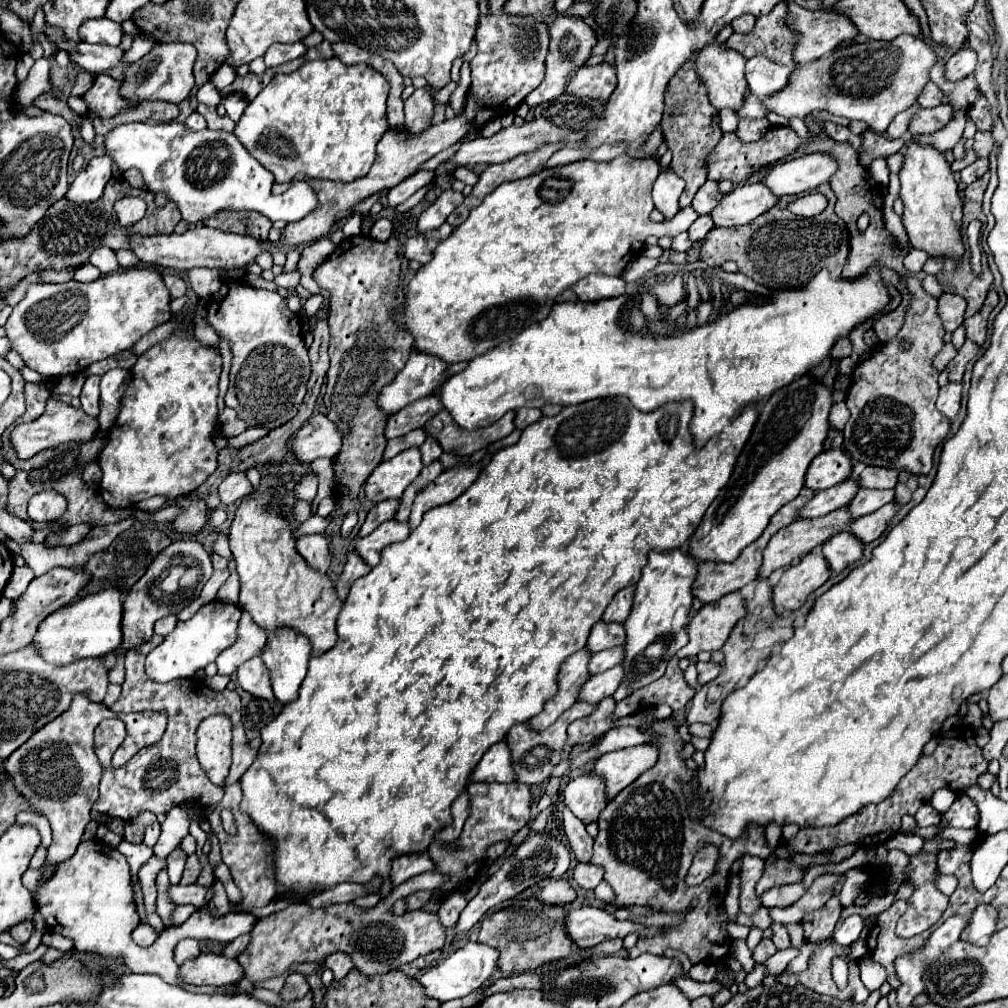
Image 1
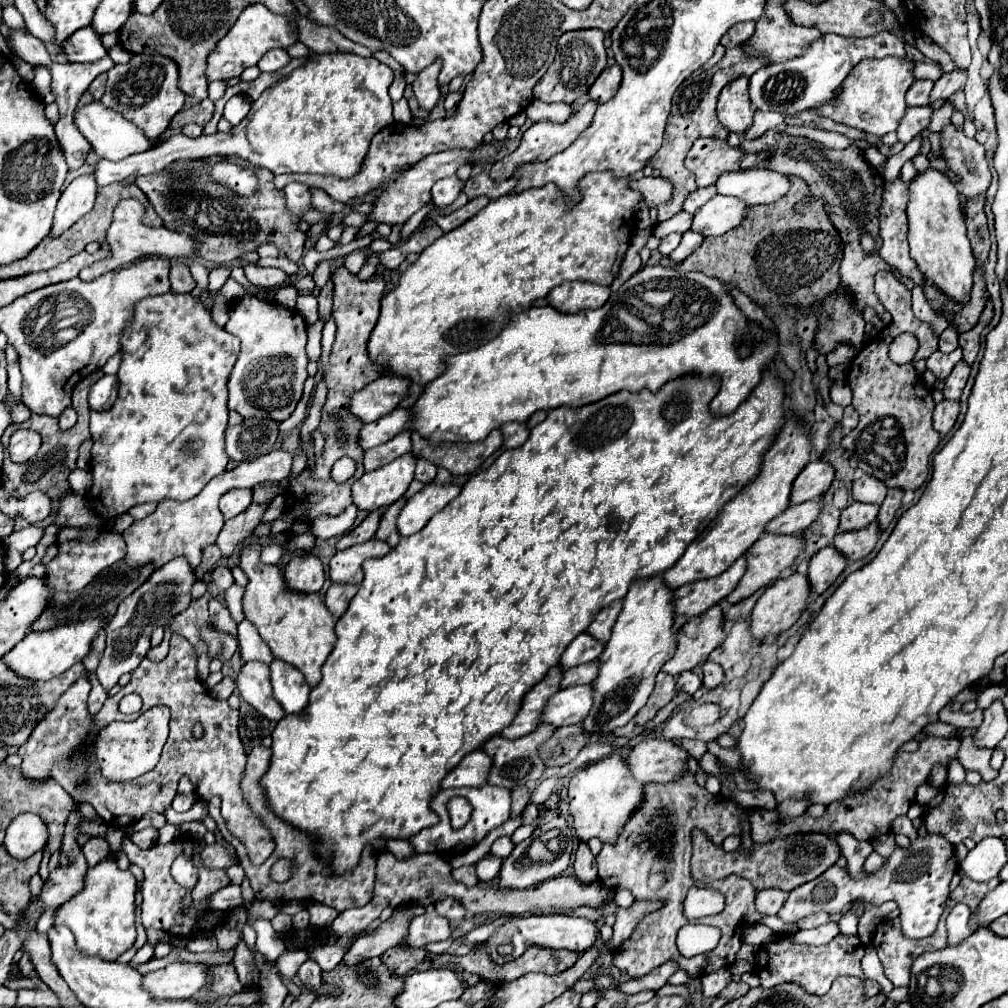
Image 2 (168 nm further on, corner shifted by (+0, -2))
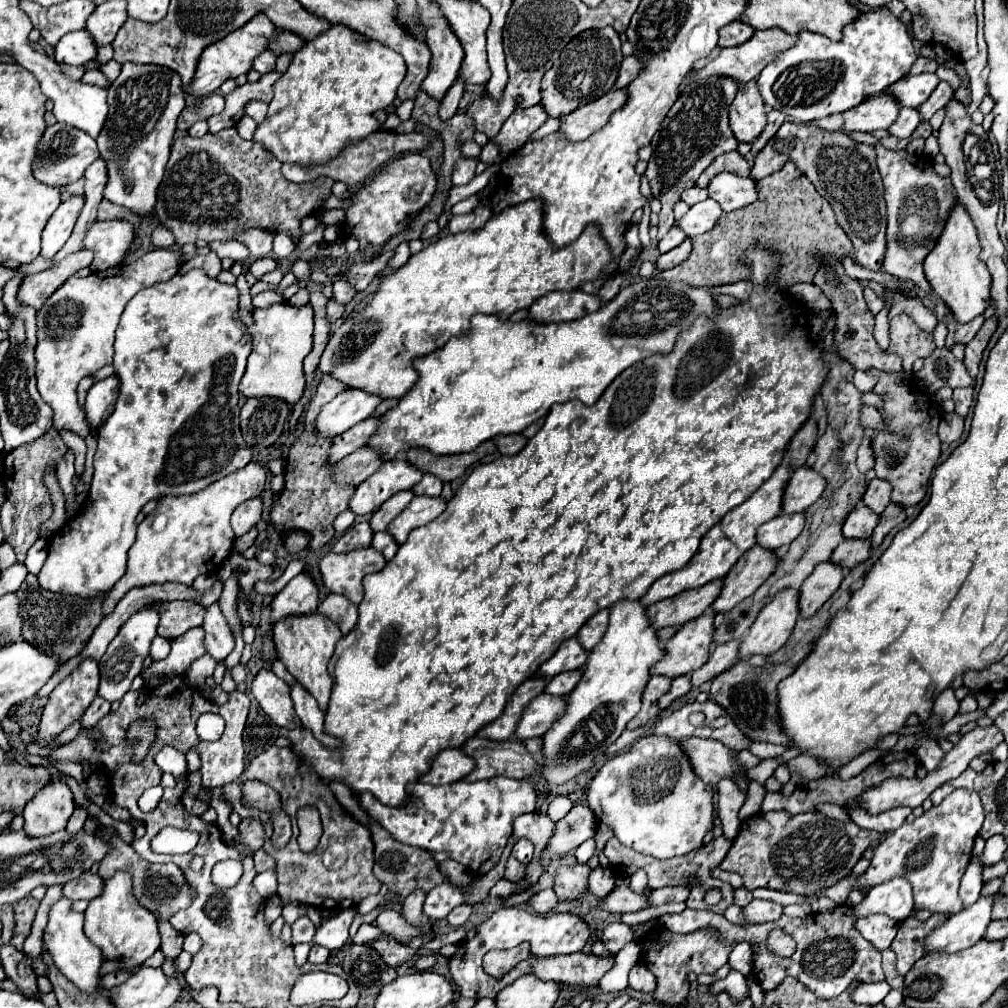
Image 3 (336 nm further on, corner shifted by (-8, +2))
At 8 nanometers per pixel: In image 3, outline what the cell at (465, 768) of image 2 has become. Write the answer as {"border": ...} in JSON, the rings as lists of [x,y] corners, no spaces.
{"border":[[[461,748],[459,750],[445,750],[433,762],[433,768],[421,776],[425,784],[453,784],[463,780],[473,772],[475,760],[467,756]]]}

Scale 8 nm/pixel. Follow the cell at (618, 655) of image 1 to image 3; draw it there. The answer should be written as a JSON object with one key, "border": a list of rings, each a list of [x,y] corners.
{"border":[[[571,670],[571,672],[563,672],[563,674],[553,676],[549,680],[549,688],[545,692],[549,692],[549,694],[569,694],[575,688],[575,684],[579,684],[579,680],[583,676],[581,672],[583,670]]]}

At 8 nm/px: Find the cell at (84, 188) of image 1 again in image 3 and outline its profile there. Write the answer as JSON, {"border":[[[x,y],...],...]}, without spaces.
{"border":[[[71,196],[65,202],[61,202],[61,206],[55,210],[49,224],[45,226],[41,256],[51,258],[53,254],[59,252],[59,248],[67,242],[67,238],[73,232],[73,226],[83,210],[83,204],[85,204],[83,196]]]}

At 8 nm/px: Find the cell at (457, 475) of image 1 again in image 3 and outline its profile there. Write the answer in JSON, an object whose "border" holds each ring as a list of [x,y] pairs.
{"border":[[[415,496],[411,500],[411,504],[387,526],[387,532],[399,544],[403,544],[413,528],[433,522],[445,508],[447,508],[447,500],[443,500],[441,496],[437,496],[437,498]]]}

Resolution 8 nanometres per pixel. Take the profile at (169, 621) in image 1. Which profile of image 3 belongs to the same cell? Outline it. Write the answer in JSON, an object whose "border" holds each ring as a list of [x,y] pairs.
{"border":[[[155,636],[153,644],[151,644],[151,658],[153,660],[163,660],[169,654],[169,648],[171,648],[171,642],[167,638]]]}

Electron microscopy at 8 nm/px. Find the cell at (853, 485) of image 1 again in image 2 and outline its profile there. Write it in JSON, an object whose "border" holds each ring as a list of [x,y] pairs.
{"border":[[[809,500],[805,504],[789,506],[783,514],[779,514],[775,520],[771,520],[765,526],[765,532],[777,534],[777,536],[799,534],[819,516],[819,512],[821,512],[821,502],[819,500]]]}

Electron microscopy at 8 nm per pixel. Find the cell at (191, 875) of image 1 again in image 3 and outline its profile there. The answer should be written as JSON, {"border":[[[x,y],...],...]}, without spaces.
{"border":[[[241,820],[239,824],[239,836],[235,838],[237,844],[243,844],[251,854],[255,854],[263,846],[263,828],[257,820]]]}

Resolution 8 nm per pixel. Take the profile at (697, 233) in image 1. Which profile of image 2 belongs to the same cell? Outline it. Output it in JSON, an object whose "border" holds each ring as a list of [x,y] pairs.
{"border":[[[685,232],[683,234],[683,238],[681,238],[681,244],[669,254],[669,260],[671,262],[683,262],[689,254],[693,254],[697,248],[699,248],[699,244],[703,242],[703,236],[701,234],[697,234],[697,232]]]}

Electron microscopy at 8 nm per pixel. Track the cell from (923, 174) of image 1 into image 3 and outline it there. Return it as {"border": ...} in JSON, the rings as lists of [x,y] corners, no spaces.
{"border":[[[955,202],[949,210],[949,218],[943,226],[941,236],[937,238],[933,250],[925,258],[925,276],[933,286],[935,294],[945,300],[945,304],[953,310],[955,318],[965,324],[975,316],[983,314],[989,304],[989,290],[991,290],[991,274],[985,264],[979,260],[981,244],[977,236],[977,228],[969,214],[965,212],[961,202]]]}

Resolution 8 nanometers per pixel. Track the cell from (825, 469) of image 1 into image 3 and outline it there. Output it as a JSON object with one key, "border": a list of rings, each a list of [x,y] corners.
{"border":[[[799,466],[793,470],[791,480],[783,496],[783,514],[805,512],[813,502],[817,502],[827,486],[827,480],[809,466]]]}

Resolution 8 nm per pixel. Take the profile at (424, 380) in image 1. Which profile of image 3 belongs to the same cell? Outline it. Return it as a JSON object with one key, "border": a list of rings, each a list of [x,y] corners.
{"border":[[[349,388],[335,396],[329,404],[325,404],[325,408],[321,408],[321,414],[315,422],[315,430],[321,436],[337,436],[355,426],[357,422],[369,418],[381,402],[383,398],[377,394]]]}

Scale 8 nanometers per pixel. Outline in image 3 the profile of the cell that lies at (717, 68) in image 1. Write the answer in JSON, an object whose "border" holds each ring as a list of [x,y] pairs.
{"border":[[[749,80],[743,84],[729,108],[729,126],[739,142],[751,142],[765,128],[763,98],[757,90],[757,82]]]}

